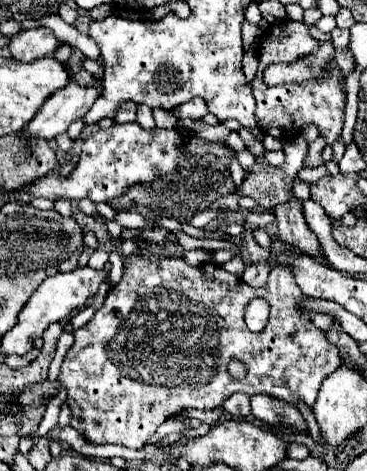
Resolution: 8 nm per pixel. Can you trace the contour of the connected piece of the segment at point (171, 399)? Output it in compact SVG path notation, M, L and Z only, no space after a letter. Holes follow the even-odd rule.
M132 253L124 261L124 277L118 285L108 289L102 309L80 329L74 331L74 345L64 357L62 371L56 385L48 381L42 385L26 387L20 393L20 405L24 411L20 435L36 431L44 415L48 397L54 397L60 383L68 389L68 405L72 409L70 425L90 443L116 443L130 449L142 449L154 431L174 413L184 409L214 409L224 403L226 397L240 391L246 395L270 395L286 401L288 405L304 403L310 409L318 397L324 377L340 367L340 349L326 337L326 331L312 323L312 311L300 311L298 305L304 299L312 299L302 293L296 283L292 265L278 261L270 271L270 279L264 287L254 289L230 275L222 265L204 263L192 267L184 257L146 257L146 253ZM264 297L270 303L272 317L260 333L252 333L244 323L244 307L250 299ZM232 357L242 359L248 365L248 377L240 383L228 377L226 365Z

